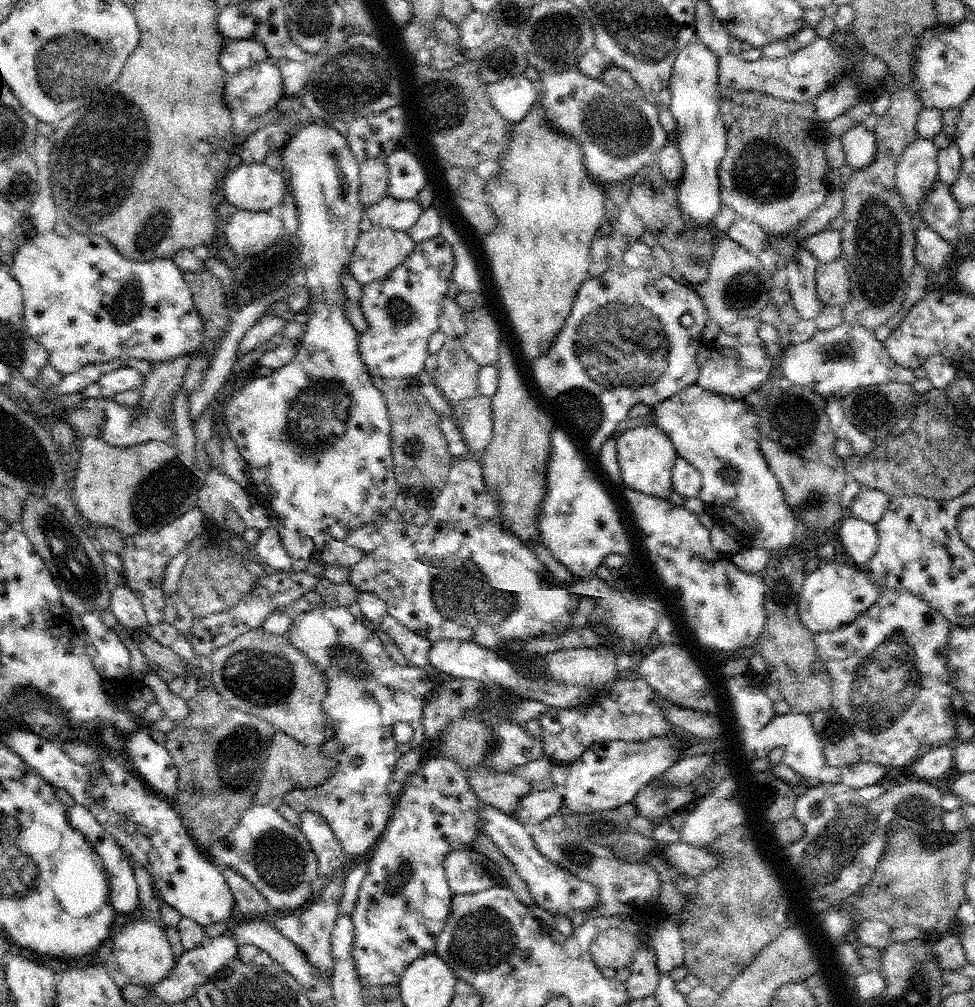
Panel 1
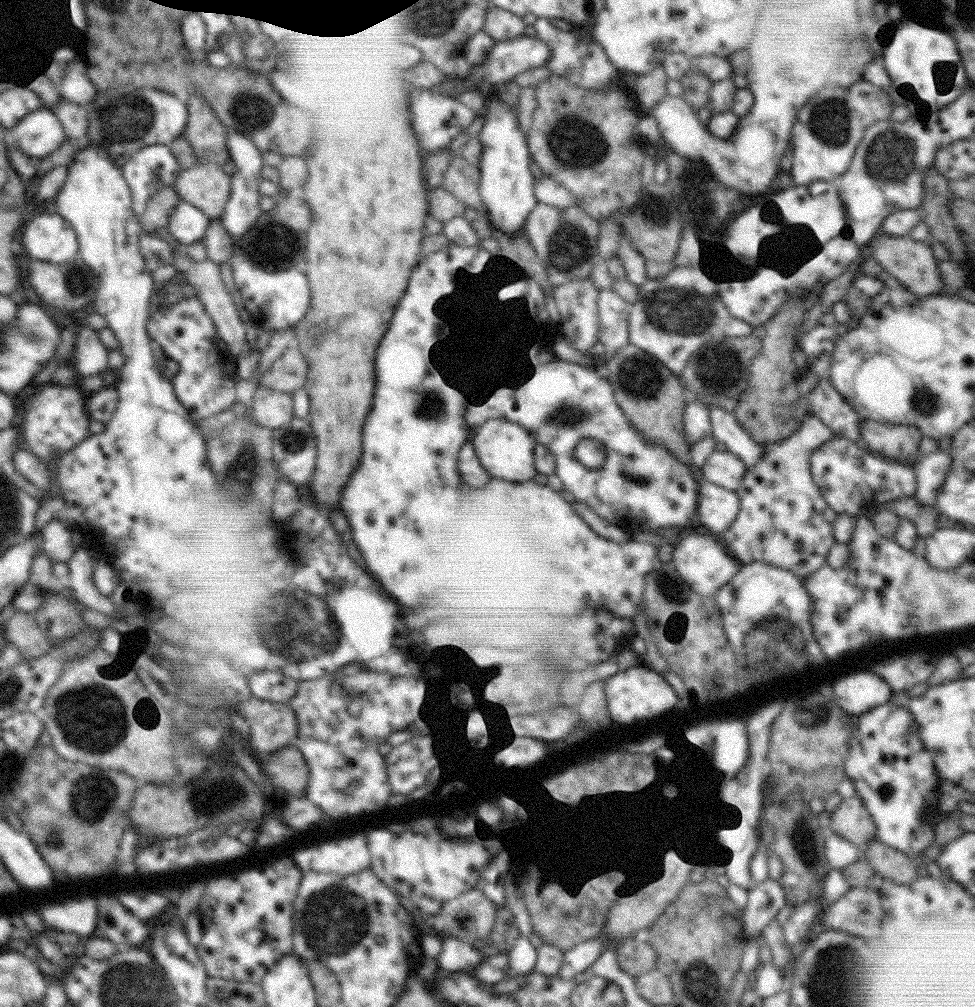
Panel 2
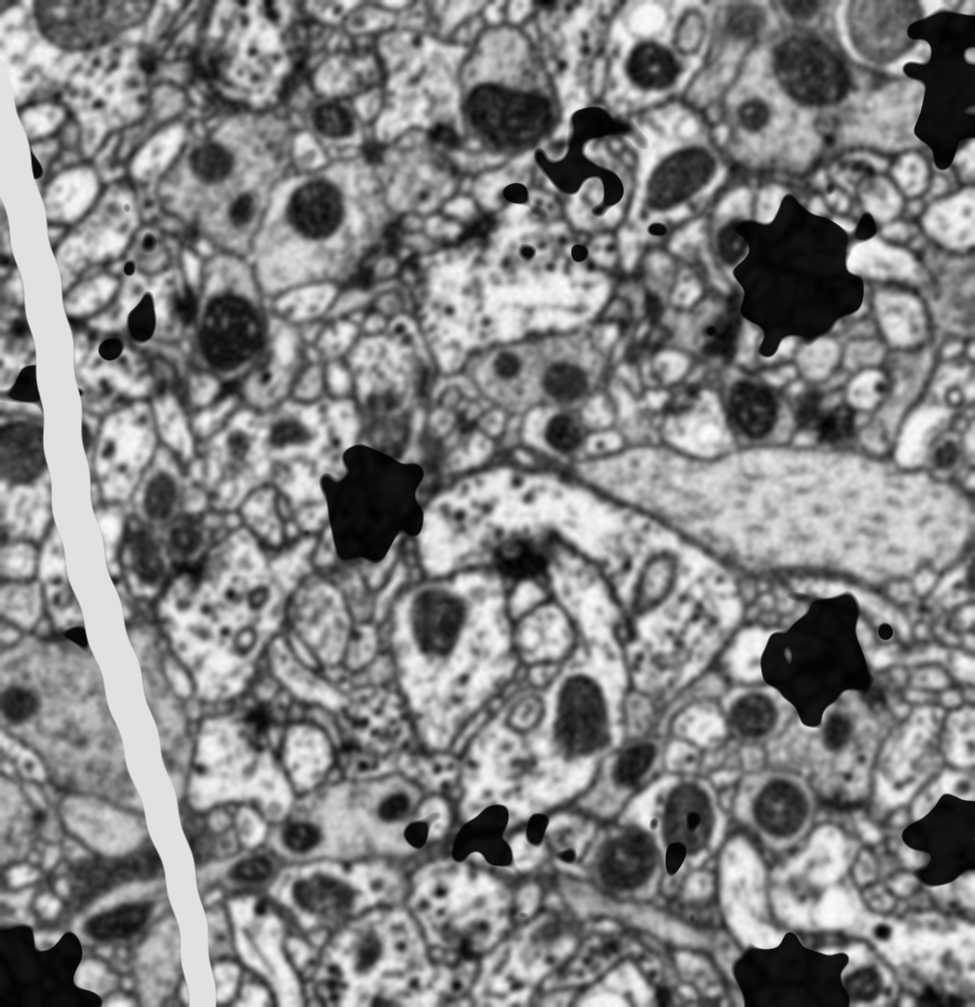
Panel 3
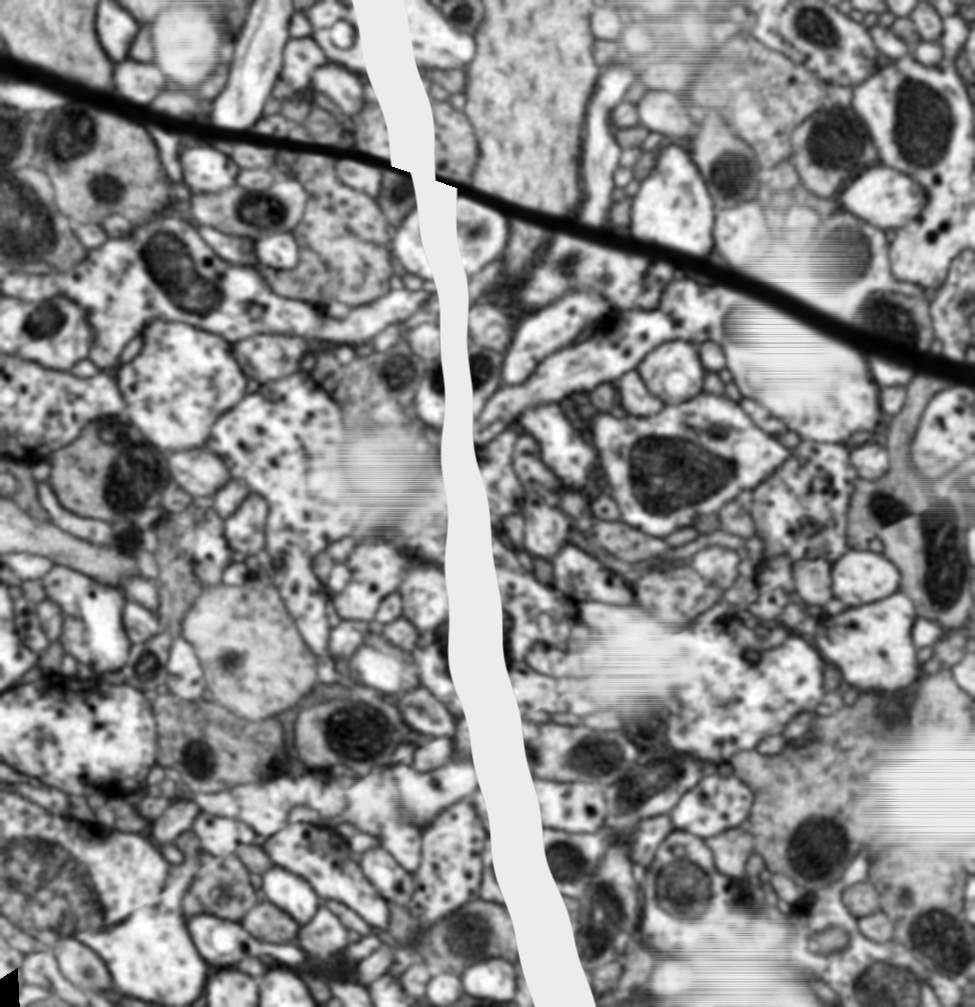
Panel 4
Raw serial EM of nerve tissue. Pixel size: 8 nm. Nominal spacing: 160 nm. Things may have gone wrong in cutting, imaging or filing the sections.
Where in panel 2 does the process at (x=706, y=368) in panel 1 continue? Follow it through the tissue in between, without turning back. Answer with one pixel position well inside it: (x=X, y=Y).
(x=577, y=302)

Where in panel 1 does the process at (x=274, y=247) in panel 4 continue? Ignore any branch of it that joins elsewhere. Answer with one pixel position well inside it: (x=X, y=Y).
(x=403, y=309)

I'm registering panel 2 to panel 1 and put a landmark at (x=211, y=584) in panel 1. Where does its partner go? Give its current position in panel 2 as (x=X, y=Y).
(x=33, y=630)

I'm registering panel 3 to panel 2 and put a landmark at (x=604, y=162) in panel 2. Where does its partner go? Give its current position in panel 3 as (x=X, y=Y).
(x=820, y=754)

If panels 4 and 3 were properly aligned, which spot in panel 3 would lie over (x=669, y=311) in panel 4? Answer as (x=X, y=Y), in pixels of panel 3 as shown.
(x=594, y=625)

